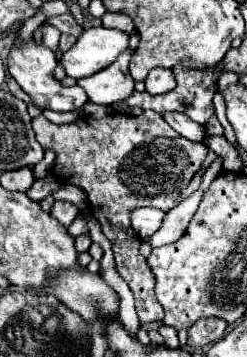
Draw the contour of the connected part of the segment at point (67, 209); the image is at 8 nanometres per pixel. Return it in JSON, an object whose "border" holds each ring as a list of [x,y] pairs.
{"border":[[[57,200],[51,208],[51,216],[55,216],[63,226],[69,226],[77,218],[77,214],[79,214],[79,210],[69,202],[59,202]]]}

